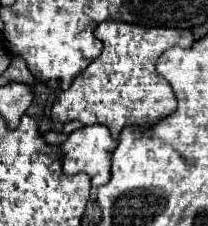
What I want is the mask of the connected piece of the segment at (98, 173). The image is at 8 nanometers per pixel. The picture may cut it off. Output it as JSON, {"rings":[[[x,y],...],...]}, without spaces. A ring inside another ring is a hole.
{"rings":[[[89,125],[77,129],[61,145],[63,171],[75,175],[79,171],[91,177],[91,201],[97,199],[97,187],[109,181],[111,155],[117,147],[117,139],[111,137],[105,125]]]}

